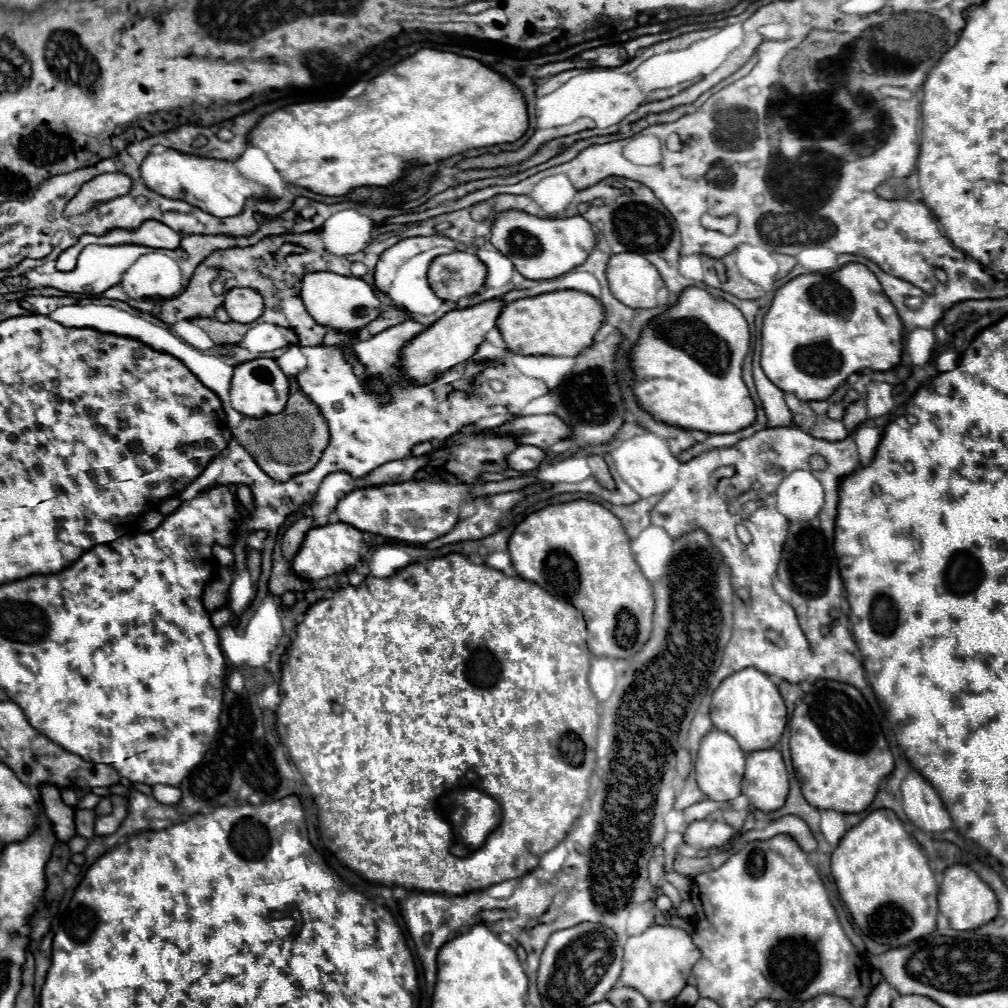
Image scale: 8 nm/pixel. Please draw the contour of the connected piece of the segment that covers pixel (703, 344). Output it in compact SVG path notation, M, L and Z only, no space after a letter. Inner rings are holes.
M686 287L674 305L650 319L630 351L632 393L638 405L656 421L704 433L736 433L756 419L754 401L742 379L742 363L750 347L750 333L744 315L736 305L710 295L700 287Z

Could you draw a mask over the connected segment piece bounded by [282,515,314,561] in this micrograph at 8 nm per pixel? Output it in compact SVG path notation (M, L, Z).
M302 515L298 517L286 531L284 531L284 539L282 539L282 553L288 561L292 561L292 557L296 555L296 549L300 549L304 535L308 533L308 529L312 527L314 519L310 515Z

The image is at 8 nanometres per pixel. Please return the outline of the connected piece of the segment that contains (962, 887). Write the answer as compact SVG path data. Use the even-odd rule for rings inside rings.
M960 863L946 867L938 893L938 905L940 911L950 919L950 927L958 931L978 929L998 915L998 901L994 891L968 865L960 865Z

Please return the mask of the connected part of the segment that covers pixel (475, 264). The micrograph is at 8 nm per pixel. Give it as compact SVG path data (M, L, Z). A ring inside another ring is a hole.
M452 251L438 255L428 269L428 283L432 291L444 301L458 301L474 295L486 279L486 265L466 251Z

